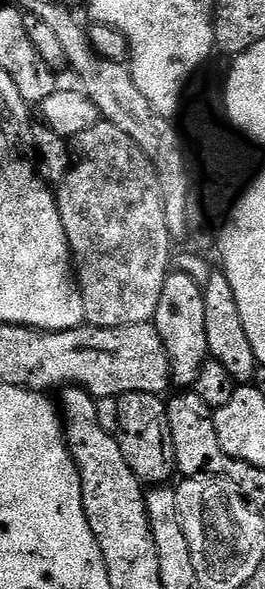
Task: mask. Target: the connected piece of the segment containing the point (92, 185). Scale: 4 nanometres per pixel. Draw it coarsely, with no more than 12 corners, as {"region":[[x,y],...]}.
{"region":[[100,121],[57,187],[92,327],[152,322],[173,267],[159,173]]}

